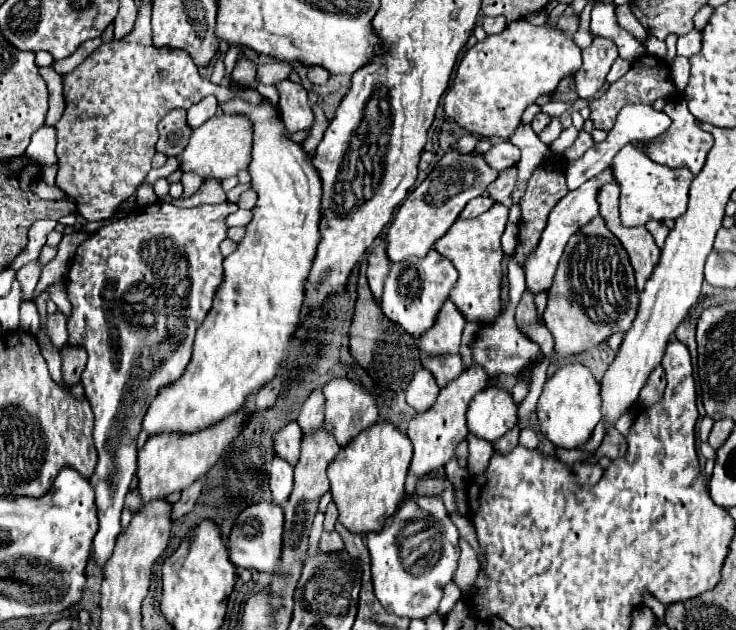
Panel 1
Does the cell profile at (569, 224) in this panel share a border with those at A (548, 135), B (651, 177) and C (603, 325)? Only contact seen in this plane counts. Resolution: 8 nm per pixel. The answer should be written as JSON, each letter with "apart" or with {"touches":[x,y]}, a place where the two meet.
{"A":"apart","B":{"touches":[614,174]},"C":{"touches":[565,247]}}

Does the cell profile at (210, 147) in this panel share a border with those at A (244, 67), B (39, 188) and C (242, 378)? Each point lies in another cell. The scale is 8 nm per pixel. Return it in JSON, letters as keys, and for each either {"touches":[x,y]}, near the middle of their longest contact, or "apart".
{"A":"apart","B":"apart","C":{"touches":[252,133]}}

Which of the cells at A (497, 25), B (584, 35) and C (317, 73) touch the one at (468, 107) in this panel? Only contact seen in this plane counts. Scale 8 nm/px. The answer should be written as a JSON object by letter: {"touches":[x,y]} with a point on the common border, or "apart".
{"A":{"touches":[498,32]},"B":{"touches":[575,43]},"C":"apart"}

